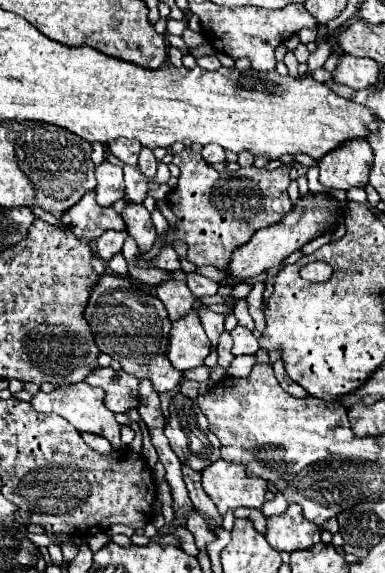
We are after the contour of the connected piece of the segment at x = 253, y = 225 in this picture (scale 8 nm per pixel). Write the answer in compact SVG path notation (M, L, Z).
M189 150L175 154L173 162L181 168L181 176L177 188L169 192L169 206L177 216L177 228L169 230L167 240L187 242L187 258L195 266L209 264L225 270L235 248L247 244L257 230L277 224L293 206L287 196L291 166L281 166L271 172L253 166L227 172L215 170L203 160L199 152Z

